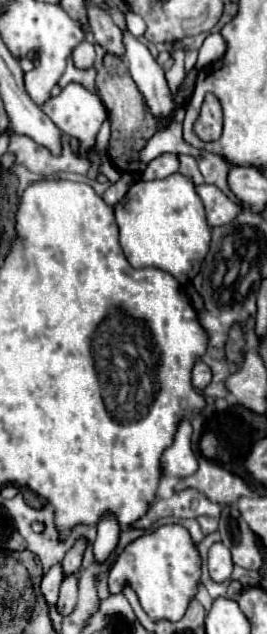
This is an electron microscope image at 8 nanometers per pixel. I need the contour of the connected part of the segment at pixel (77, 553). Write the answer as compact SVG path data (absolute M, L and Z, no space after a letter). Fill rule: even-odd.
M79 540L79 542L67 552L67 556L63 558L61 566L63 566L63 576L65 576L65 578L79 572L79 568L81 568L81 558L83 558L83 550L85 550L85 542Z

